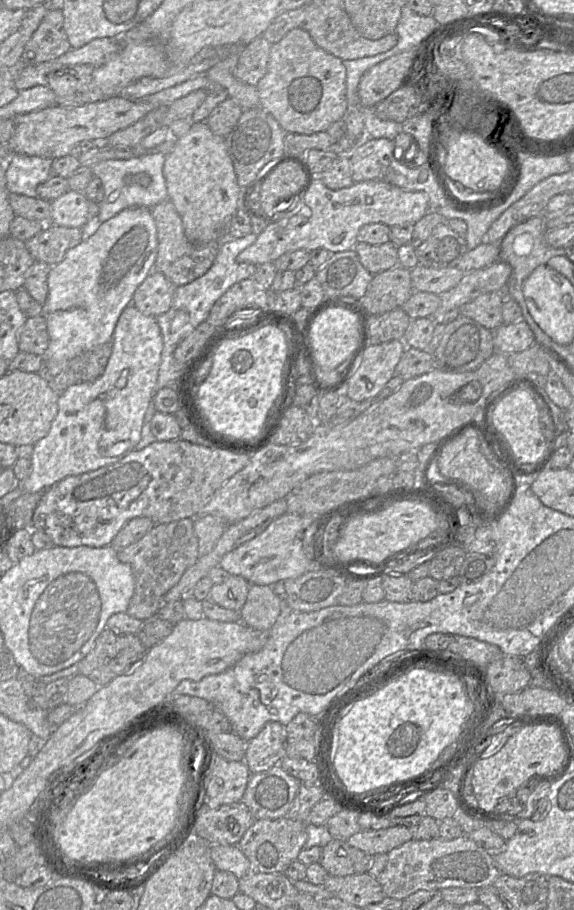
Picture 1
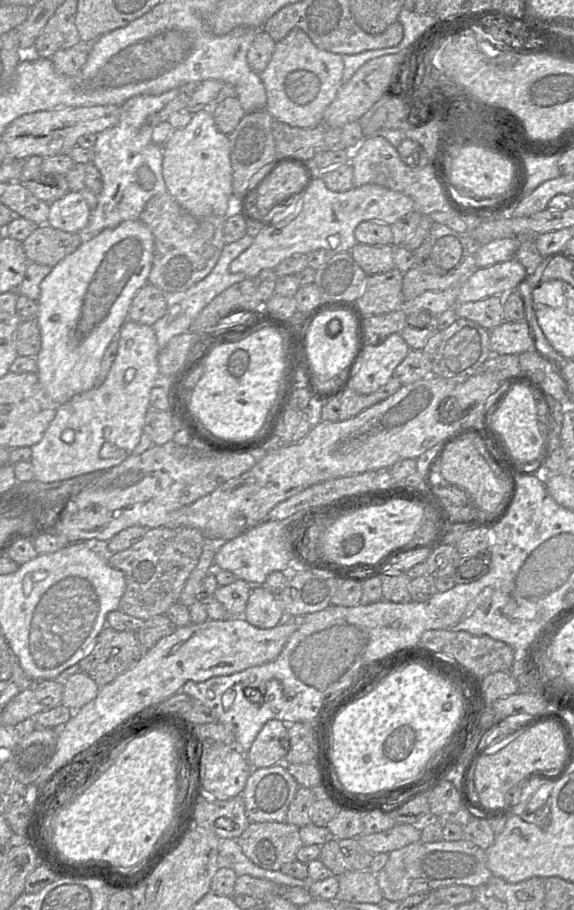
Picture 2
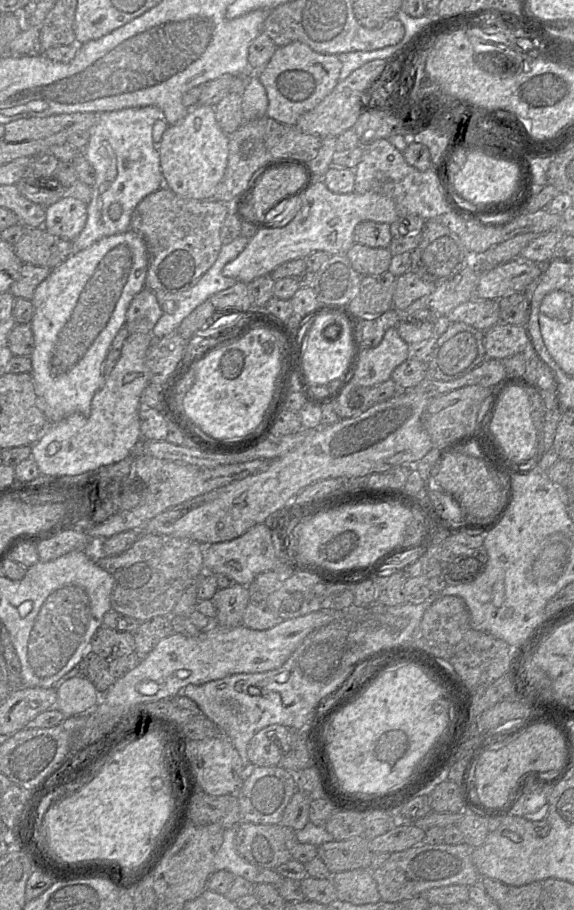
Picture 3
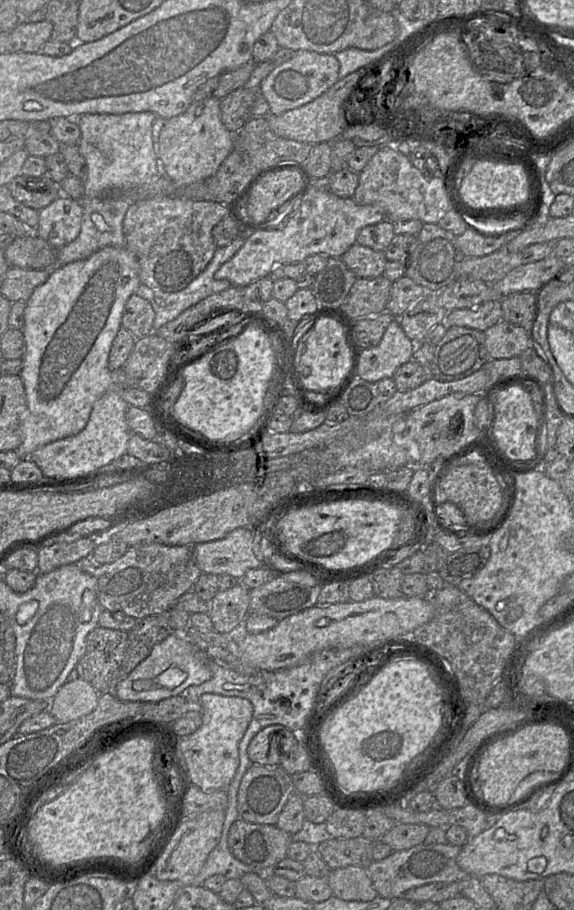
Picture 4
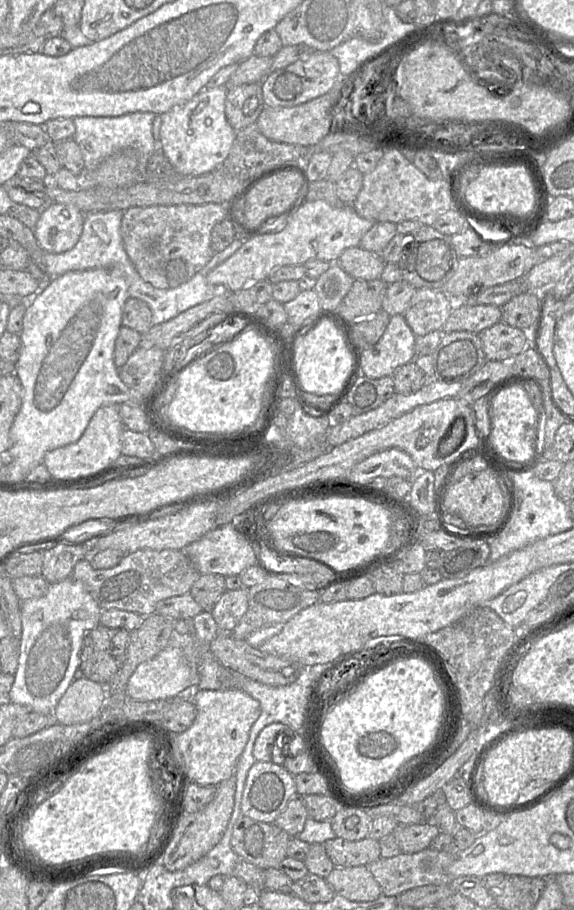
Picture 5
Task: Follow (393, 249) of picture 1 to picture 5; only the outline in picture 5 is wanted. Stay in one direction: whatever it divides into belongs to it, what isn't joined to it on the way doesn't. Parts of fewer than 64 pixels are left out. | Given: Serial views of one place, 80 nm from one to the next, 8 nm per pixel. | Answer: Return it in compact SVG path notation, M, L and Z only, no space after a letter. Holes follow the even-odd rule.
M361 246L350 247L342 252L338 263L354 279L380 279L386 262L381 253L375 253Z

